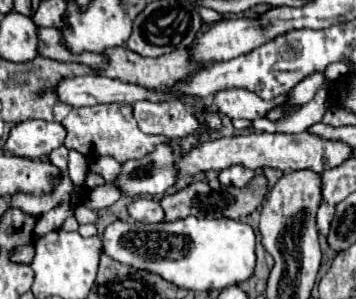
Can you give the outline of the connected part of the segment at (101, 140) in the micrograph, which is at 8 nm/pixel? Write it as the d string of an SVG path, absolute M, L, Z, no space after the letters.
M100 104L88 108L72 108L70 114L60 122L66 128L64 146L68 150L76 150L86 158L98 156L112 156L120 164L126 160L140 160L150 154L158 144L170 144L172 140L166 136L152 136L144 134L132 114L132 106L128 104Z

